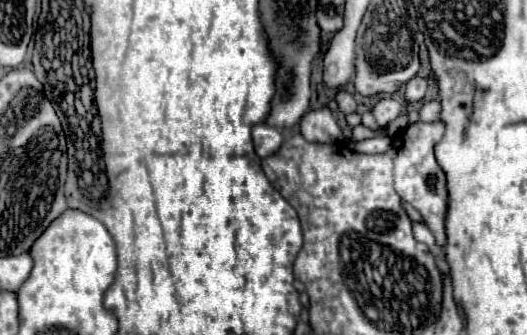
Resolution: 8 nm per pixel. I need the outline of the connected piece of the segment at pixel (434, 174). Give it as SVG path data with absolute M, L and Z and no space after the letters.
M417 120L417 122L407 126L407 130L403 132L401 146L397 148L397 152L393 156L393 160L395 160L393 174L395 174L395 190L397 190L397 194L405 202L409 202L413 208L417 208L421 212L423 222L433 232L435 242L439 246L445 246L445 242L447 242L445 218L447 218L447 208L449 208L449 192L447 192L445 172L441 170L433 150L441 142L443 134L445 134L445 122L443 120L435 120L435 122Z

